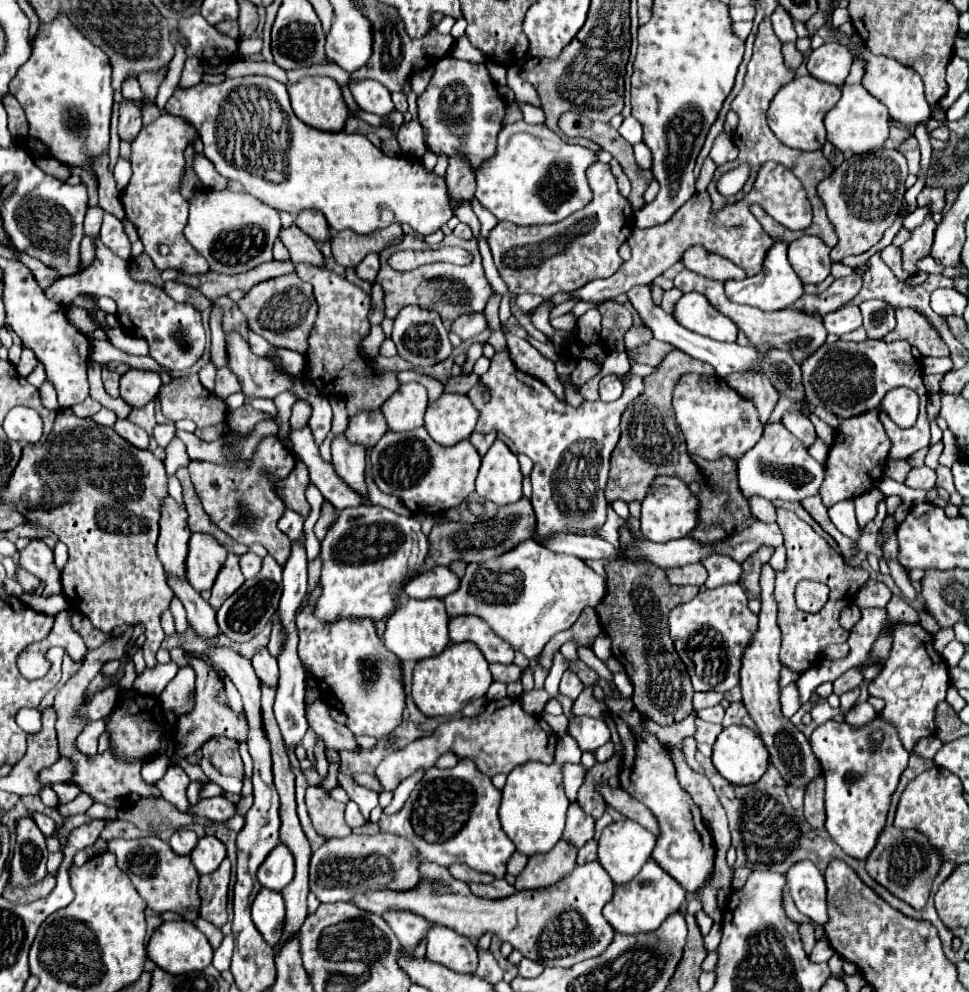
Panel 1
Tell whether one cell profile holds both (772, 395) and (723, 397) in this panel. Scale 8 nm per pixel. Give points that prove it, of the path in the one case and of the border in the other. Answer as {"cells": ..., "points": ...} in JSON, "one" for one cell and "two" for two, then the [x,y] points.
{"cells":"two","points":[[723,380],[742,397],[750,398],[754,402],[754,407],[757,407],[761,422],[764,423]]}

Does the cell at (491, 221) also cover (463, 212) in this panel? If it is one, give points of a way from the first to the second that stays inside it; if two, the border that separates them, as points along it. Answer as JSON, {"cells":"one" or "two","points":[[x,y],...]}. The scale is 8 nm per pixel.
{"cells":"two","points":[[470,203],[473,212],[477,215],[477,218],[481,223],[480,234]]}

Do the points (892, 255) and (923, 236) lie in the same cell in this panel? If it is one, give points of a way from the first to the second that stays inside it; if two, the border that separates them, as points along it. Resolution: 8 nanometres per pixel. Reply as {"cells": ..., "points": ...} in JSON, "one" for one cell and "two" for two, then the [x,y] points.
{"cells":"two","points":[[900,247],[900,249],[902,250],[903,268],[906,271],[909,271],[911,276]]}

